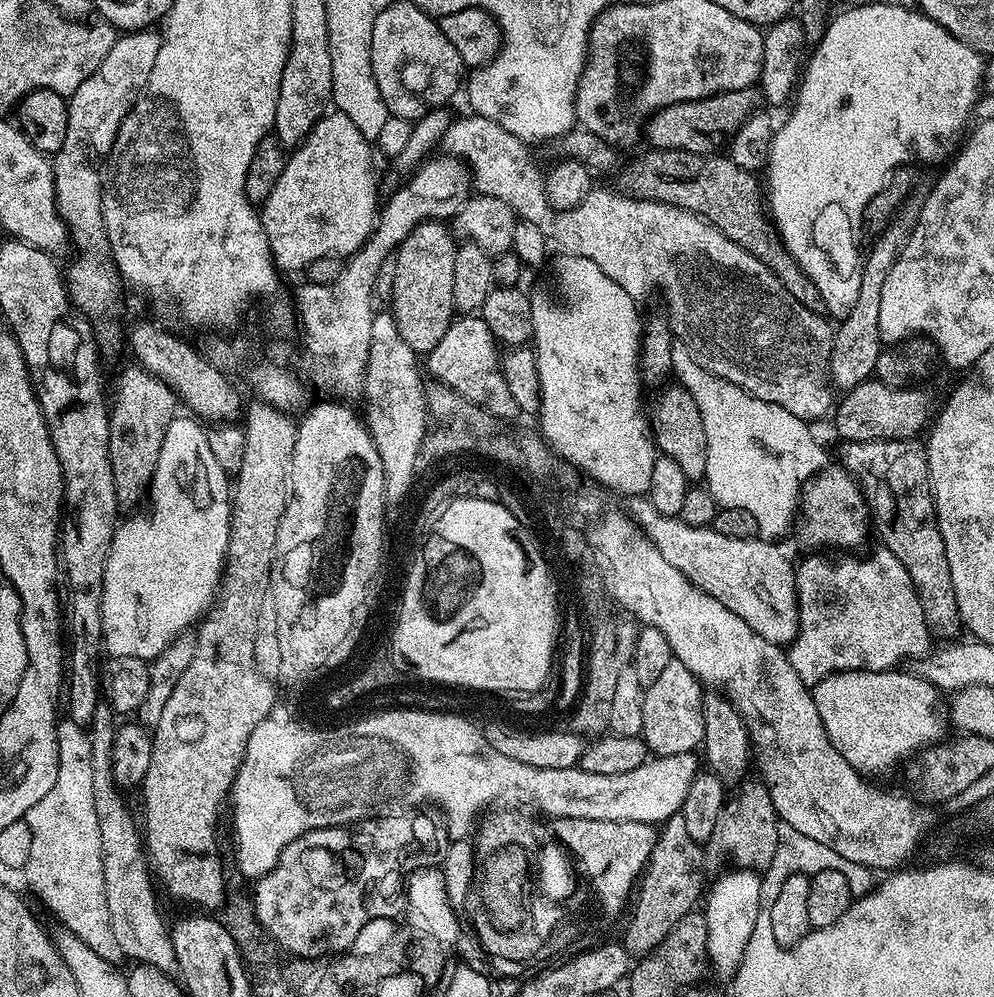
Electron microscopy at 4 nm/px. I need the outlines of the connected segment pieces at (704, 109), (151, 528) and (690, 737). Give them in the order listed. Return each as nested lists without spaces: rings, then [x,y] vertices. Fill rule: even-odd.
[[[759,87],[739,88],[729,92],[719,92],[713,96],[707,96],[701,100],[687,100],[671,104],[665,108],[660,108],[648,117],[646,121],[646,132],[648,128],[648,140],[653,149],[661,148],[662,150],[684,150],[690,154],[708,154],[713,151],[715,144],[721,146],[729,143],[730,137],[744,125],[755,112],[761,111],[762,97]]]
[[[187,419],[172,420],[166,430],[166,438],[162,438],[162,454],[158,454],[158,466],[152,475],[152,509],[148,516],[121,519],[112,539],[102,578],[100,611],[102,648],[109,657],[153,661],[176,637],[187,633],[203,620],[209,608],[216,603],[230,539],[230,476],[222,470],[222,466],[218,466],[214,453],[210,451],[205,425],[199,419]]]
[[[675,658],[662,670],[662,674],[650,686],[644,690],[644,701],[642,702],[642,739],[653,757],[669,756],[670,754],[695,753],[704,743],[704,718],[702,716],[702,702],[704,701],[705,689],[682,662]]]

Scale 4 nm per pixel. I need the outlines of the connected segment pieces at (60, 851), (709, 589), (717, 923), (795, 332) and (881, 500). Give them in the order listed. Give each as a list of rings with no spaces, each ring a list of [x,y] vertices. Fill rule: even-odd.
[[[64,718],[64,721],[55,725],[54,731],[58,738],[58,778],[55,785],[50,786],[50,791],[42,798],[42,802],[38,802],[34,807],[26,813],[26,819],[30,826],[30,834],[34,834],[34,839],[30,845],[30,858],[26,862],[26,866],[22,870],[22,876],[28,879],[28,884],[32,887],[32,892],[60,919],[59,923],[78,938],[82,938],[82,942],[86,942],[86,946],[90,946],[90,950],[94,950],[94,954],[98,954],[98,958],[106,958],[106,962],[119,965],[125,959],[122,954],[122,946],[118,946],[118,942],[114,939],[114,930],[110,926],[110,909],[106,906],[106,886],[102,878],[102,838],[98,834],[98,814],[94,810],[94,774],[92,773],[92,737],[80,724],[75,724],[70,718]]]
[[[647,498],[633,500],[636,500],[630,504],[633,521],[638,525],[639,531],[651,540],[658,554],[662,554],[662,558],[670,562],[670,566],[677,568],[695,588],[701,588],[703,592],[710,594],[718,602],[722,602],[722,606],[738,614],[738,618],[742,618],[742,622],[746,622],[750,630],[762,634],[762,638],[781,646],[792,643],[800,625],[798,598],[796,597],[796,568],[788,561],[788,556],[780,549],[779,543],[759,538],[754,540],[726,538],[726,534],[718,534],[710,526],[707,528],[690,526],[682,522],[679,516],[658,514],[658,510],[654,510],[654,506]]]
[[[737,867],[736,872],[728,872],[716,881],[711,881],[706,892],[706,903],[702,911],[706,918],[708,931],[708,962],[720,976],[737,975],[737,968],[742,962],[743,951],[753,933],[759,908],[759,886],[761,877],[755,871]]]
[[[467,114],[453,119],[442,141],[447,155],[459,158],[470,173],[470,184],[479,195],[502,198],[525,224],[538,226],[549,241],[569,256],[590,258],[601,268],[602,274],[614,278],[626,294],[634,298],[648,296],[657,288],[664,299],[663,311],[668,317],[673,337],[704,369],[718,378],[737,384],[762,402],[774,402],[798,418],[815,422],[834,408],[833,385],[830,383],[832,363],[833,325],[819,311],[802,306],[786,286],[754,254],[750,254],[738,242],[726,238],[715,226],[695,212],[670,206],[653,200],[639,200],[626,196],[611,187],[597,187],[582,203],[557,212],[548,200],[546,172],[532,161],[529,145],[519,140],[510,130],[502,130],[498,122]]]
[[[919,439],[911,440],[850,440],[839,445],[840,460],[839,463],[849,474],[854,477],[860,489],[864,491],[864,499],[868,502],[868,511],[870,513],[871,523],[874,525],[874,532],[880,535],[879,543],[885,548],[889,548],[894,554],[894,558],[898,558],[902,562],[902,566],[906,566],[906,574],[910,574],[910,582],[914,582],[914,590],[918,594],[918,602],[922,602],[922,614],[926,614],[926,622],[928,629],[932,631],[933,637],[948,636],[944,638],[952,638],[956,631],[961,631],[960,615],[958,614],[958,606],[954,598],[954,582],[950,582],[950,566],[946,566],[946,546],[942,546],[942,534],[936,525],[936,507],[932,501],[932,483],[928,477],[928,453],[925,445]]]

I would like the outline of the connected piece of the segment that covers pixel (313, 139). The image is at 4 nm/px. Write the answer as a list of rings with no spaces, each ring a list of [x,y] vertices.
[[[332,110],[319,120],[303,144],[285,159],[284,173],[282,178],[278,178],[278,186],[274,186],[270,198],[266,198],[259,209],[272,260],[281,273],[303,273],[311,264],[318,262],[318,258],[347,258],[365,244],[375,228],[380,206],[374,158],[373,145],[358,126],[346,114]]]

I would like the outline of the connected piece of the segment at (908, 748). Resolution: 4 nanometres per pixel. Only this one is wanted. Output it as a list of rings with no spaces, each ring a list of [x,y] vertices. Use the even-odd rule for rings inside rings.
[[[889,670],[886,672],[835,672],[826,678],[822,678],[818,683],[811,685],[810,691],[814,698],[814,706],[818,706],[818,718],[822,718],[822,726],[826,730],[826,734],[830,738],[830,742],[838,750],[838,754],[842,754],[842,758],[846,758],[846,762],[850,762],[850,766],[854,766],[854,770],[865,778],[873,778],[879,772],[888,772],[891,768],[896,768],[903,762],[907,756],[915,757],[917,753],[925,748],[930,748],[934,744],[939,744],[945,739],[944,720],[946,724],[946,716],[940,713],[940,700],[938,690],[930,682],[926,682],[926,678],[917,676],[915,671],[900,672],[901,670]]]

